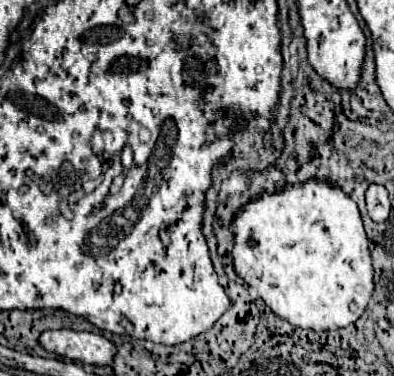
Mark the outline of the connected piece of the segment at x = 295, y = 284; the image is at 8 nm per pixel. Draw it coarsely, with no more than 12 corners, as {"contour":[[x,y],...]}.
{"contour":[[325,179],[247,201],[235,273],[291,325],[373,291],[357,203]]}

